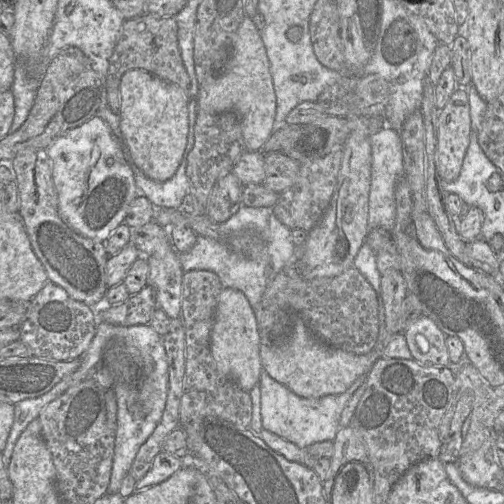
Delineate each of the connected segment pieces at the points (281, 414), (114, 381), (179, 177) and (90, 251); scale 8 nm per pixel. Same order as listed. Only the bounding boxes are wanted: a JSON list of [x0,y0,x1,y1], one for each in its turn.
[[259,370,367,448],[2,321,168,494],[129,126,194,208],[12,149,108,306]]

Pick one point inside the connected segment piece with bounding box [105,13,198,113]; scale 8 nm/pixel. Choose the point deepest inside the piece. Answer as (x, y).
(149, 42)

